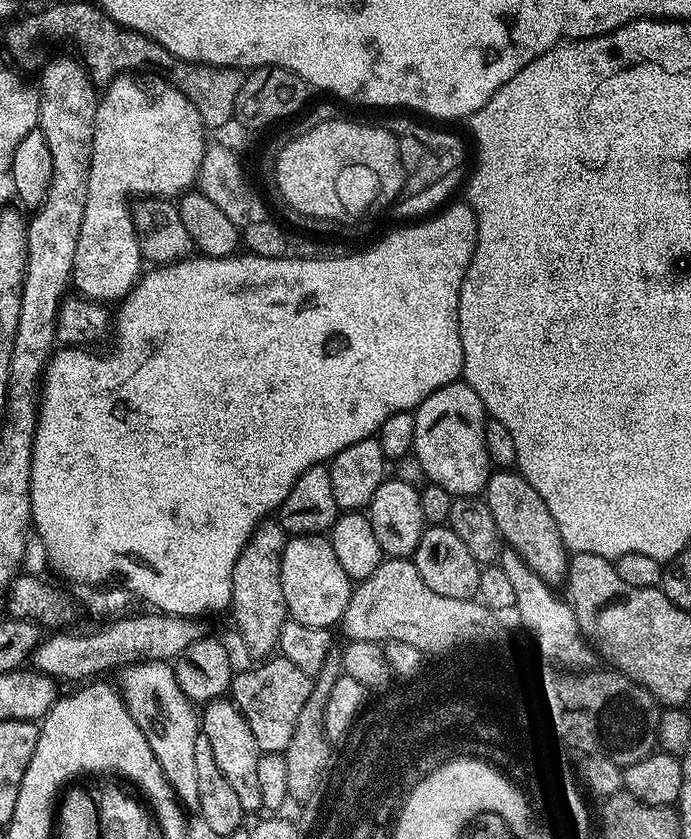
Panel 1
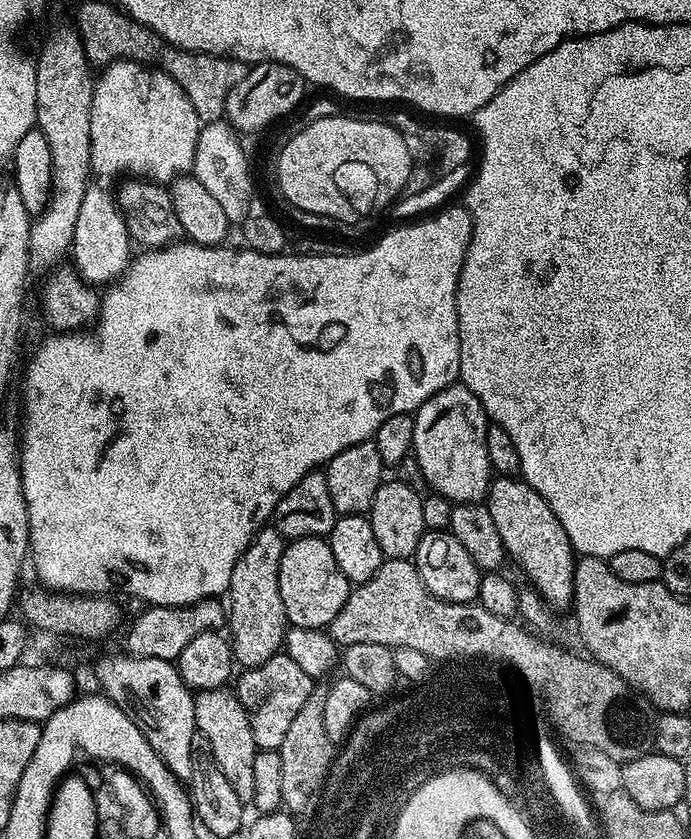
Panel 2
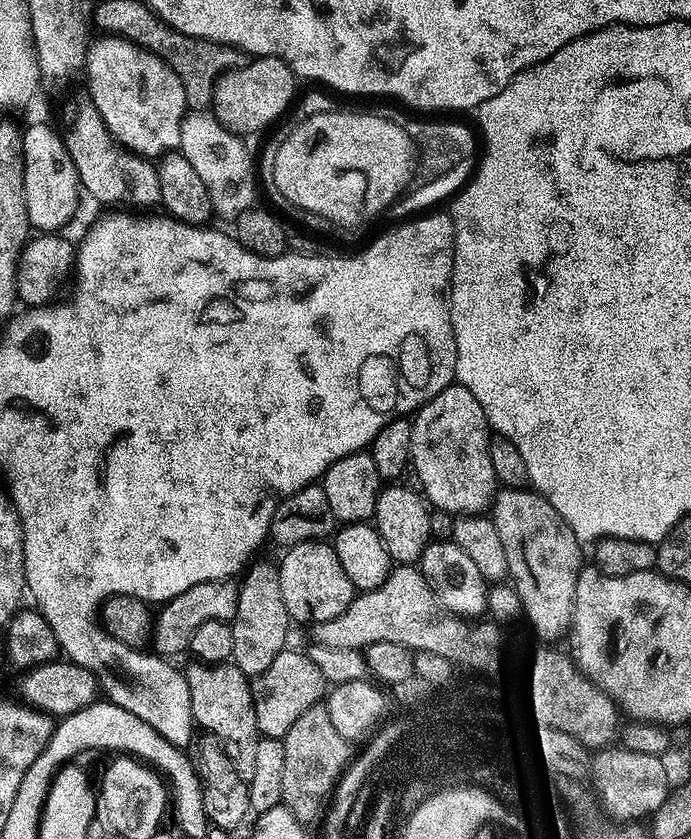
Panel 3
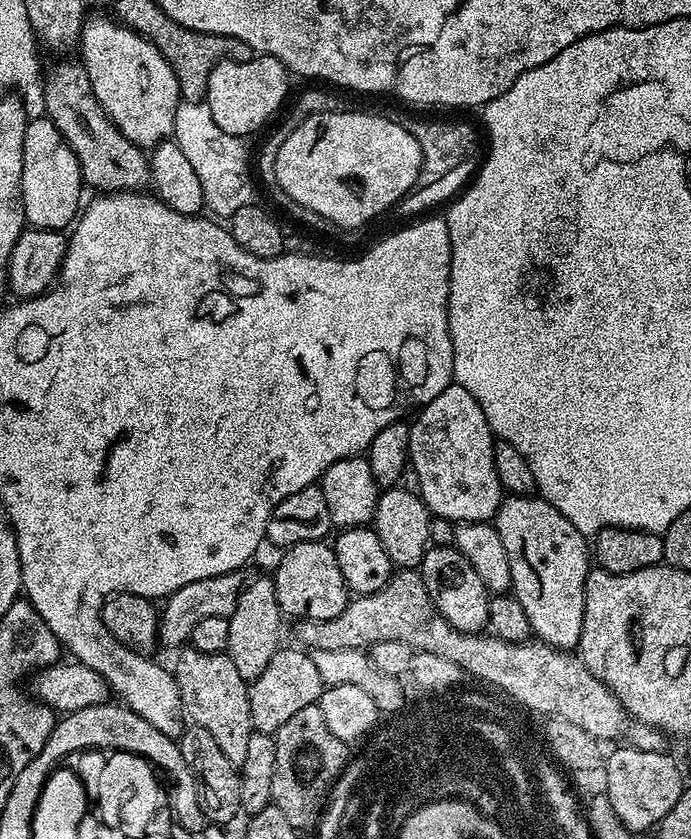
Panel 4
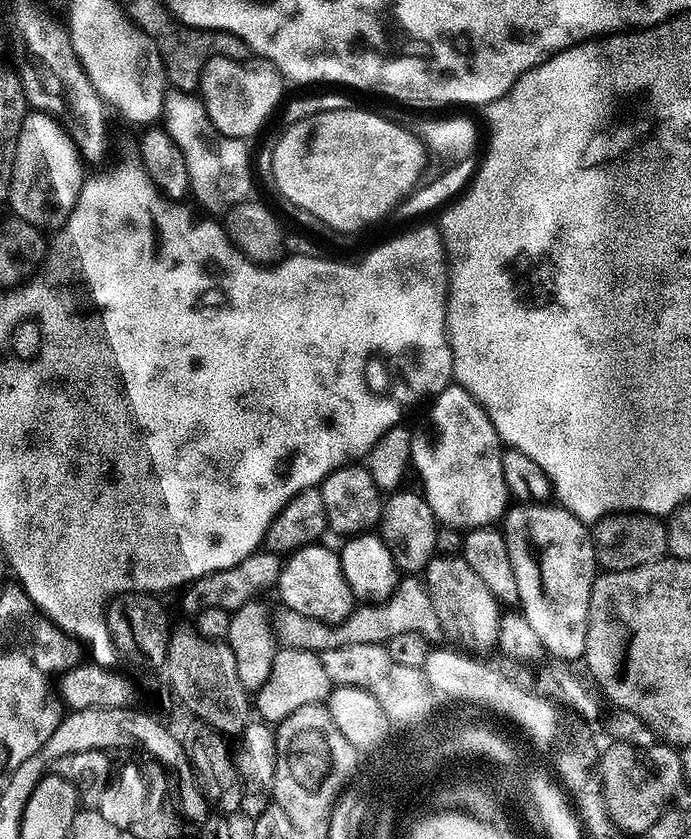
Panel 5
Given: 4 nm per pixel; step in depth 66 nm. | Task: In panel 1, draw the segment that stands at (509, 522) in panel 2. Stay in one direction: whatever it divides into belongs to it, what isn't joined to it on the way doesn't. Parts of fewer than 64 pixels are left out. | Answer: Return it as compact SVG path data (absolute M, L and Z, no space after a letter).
M496 470L489 475L486 499L490 506L490 514L494 514L494 522L500 531L501 541L517 553L536 574L547 584L560 586L565 583L568 574L568 557L570 555L562 542L562 534L558 534L558 526L554 518L550 518L550 510L546 510L546 502L526 478L516 470Z

